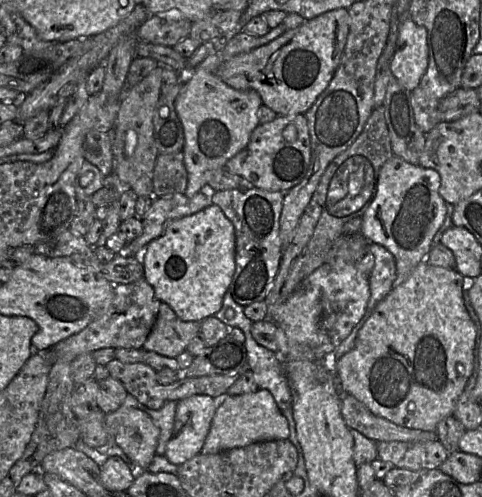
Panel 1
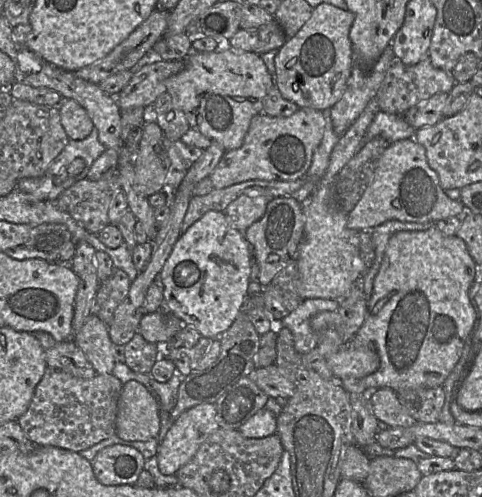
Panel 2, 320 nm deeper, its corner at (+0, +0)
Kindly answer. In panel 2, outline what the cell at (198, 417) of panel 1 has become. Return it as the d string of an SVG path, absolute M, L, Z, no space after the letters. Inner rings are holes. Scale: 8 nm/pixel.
M216 403L199 405L182 413L159 445L160 472L177 476L177 472L193 459L201 445L218 429Z

